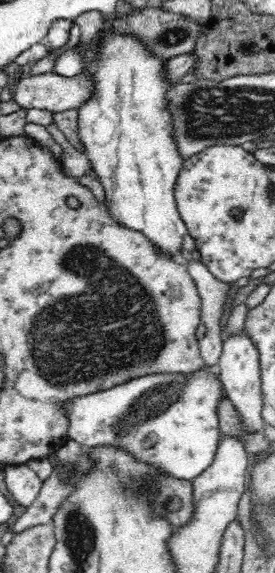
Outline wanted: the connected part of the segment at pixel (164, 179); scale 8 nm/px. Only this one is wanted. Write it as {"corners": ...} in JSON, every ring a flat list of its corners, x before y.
{"corners":[[111,33,105,36,105,45,103,46,103,50,100,54,100,61,94,62,93,58,95,58,95,44,88,48,86,55,81,57,81,53,79,53,79,49,69,49,65,51,61,56,58,56,55,59,55,72,54,74,59,74,65,77,73,77,81,75,84,71,89,71,91,75,93,75,96,83,94,84,94,93,93,96,85,103,81,108,78,108,78,123,79,123,79,138,81,138,83,142,83,146,85,146,85,154,87,158,90,158,91,164,93,166,93,175,97,176,99,182,103,184,104,188,104,198,109,205,109,212,114,216,114,219,117,222,122,222,127,228,134,228,136,231,142,232,145,234,147,238,150,238,154,245,157,248,160,248,162,252,166,252,171,256,175,256,179,250,181,250,181,246,183,246,183,236,187,234,187,229,183,220,179,216,179,211,177,211,177,203,175,202,174,197,174,188,175,182,177,182,177,176,179,174,179,170,181,170,181,166,183,166,183,159,181,159,181,155,179,155,179,151,177,151,177,145,175,145,175,141,173,141,173,129,171,129,171,115,169,115,169,111,165,111,165,92,171,88,171,83,169,81,165,81,166,72,164,70,164,60,159,60,157,57,153,57,153,55,149,55,147,51,145,51,145,47,139,43,139,39,135,39,135,37,131,37,131,35,111,35]]}

